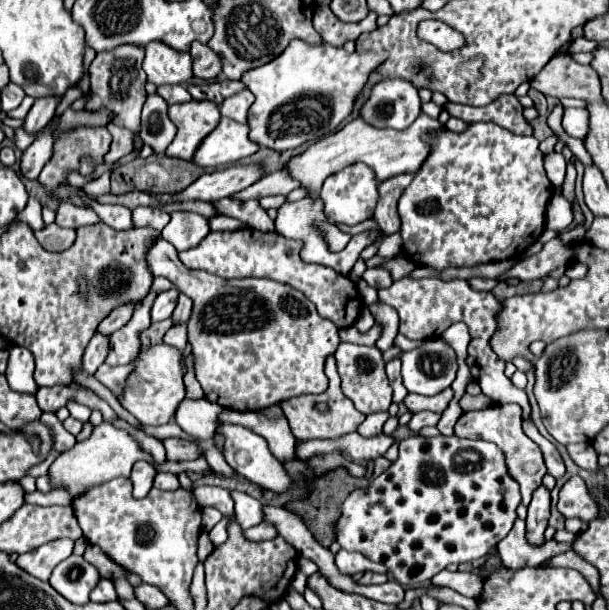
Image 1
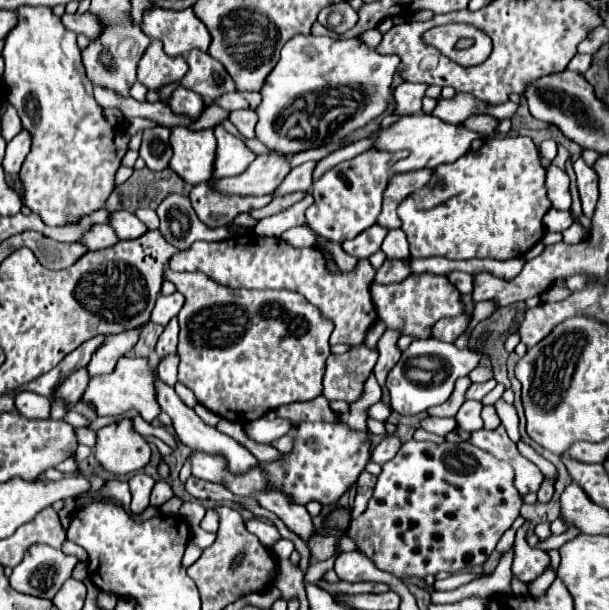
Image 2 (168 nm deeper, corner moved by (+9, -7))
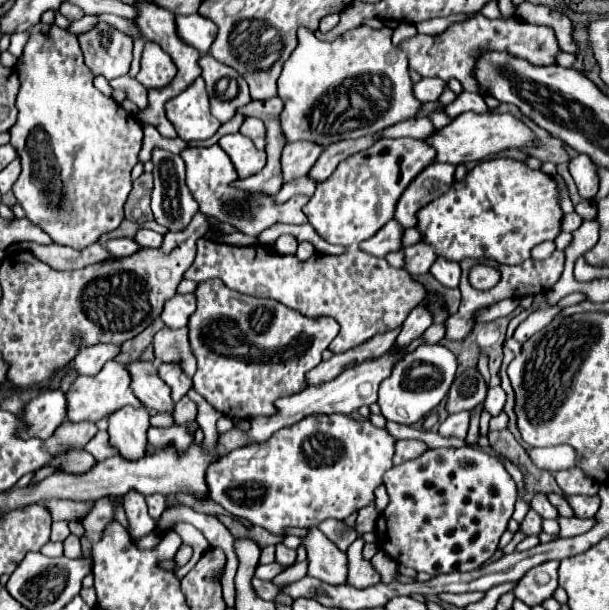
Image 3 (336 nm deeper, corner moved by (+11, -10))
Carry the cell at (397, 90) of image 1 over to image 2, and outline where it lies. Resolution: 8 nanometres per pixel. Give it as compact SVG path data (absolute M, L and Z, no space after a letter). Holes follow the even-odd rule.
M402 83L394 89L392 115L416 115L422 111L422 97L428 85L424 83Z

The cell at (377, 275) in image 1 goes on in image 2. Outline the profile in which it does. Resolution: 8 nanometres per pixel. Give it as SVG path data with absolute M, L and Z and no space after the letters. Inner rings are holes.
M386 259L384 265L376 271L374 283L390 285L390 283L398 283L398 281L402 281L406 277L408 277L408 261L402 263L400 259Z

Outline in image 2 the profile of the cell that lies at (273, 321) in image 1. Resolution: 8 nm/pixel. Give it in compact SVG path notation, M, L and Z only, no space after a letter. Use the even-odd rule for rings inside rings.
M164 269L164 279L176 285L184 295L184 307L178 313L180 343L178 343L178 381L186 385L200 405L228 421L252 421L268 411L292 401L310 401L322 393L322 377L326 359L332 355L328 337L332 323L318 315L318 309L302 295L292 291L252 291L222 287L206 275L176 273Z

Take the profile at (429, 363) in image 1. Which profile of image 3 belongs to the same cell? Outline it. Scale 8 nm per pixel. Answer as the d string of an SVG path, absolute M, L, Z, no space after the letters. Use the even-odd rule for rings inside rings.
M426 344L426 346L420 346L418 350L410 352L402 362L396 364L392 376L380 384L378 406L380 406L382 416L386 420L406 424L406 426L422 420L448 394L456 368L458 368L456 356L440 344Z

